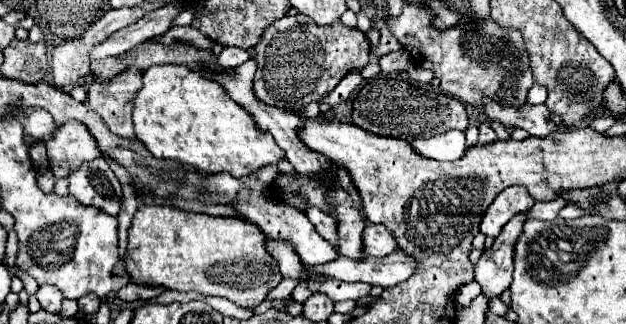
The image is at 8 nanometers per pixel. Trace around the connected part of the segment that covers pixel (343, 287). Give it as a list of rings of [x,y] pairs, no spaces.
[[[322,280],[322,282],[308,282],[308,290],[310,292],[318,292],[318,294],[326,294],[330,296],[334,302],[342,302],[342,300],[360,300],[364,296],[368,296],[370,292],[370,284],[364,282],[356,282],[356,284],[348,284],[348,282],[340,282],[340,280]]]

